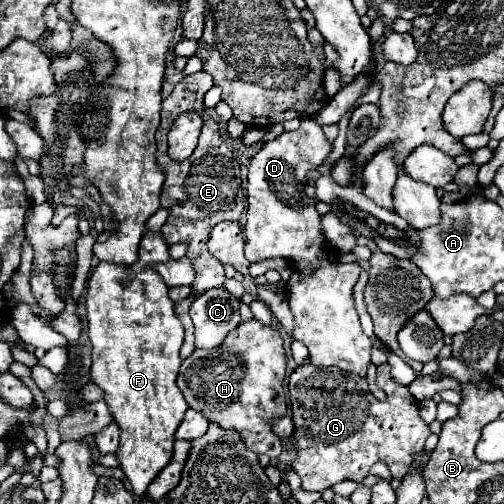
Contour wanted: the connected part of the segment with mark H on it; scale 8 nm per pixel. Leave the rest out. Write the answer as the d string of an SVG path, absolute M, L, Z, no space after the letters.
M256 318L240 322L220 346L214 350L196 348L180 366L178 388L184 394L184 400L190 408L202 412L210 422L220 424L222 428L234 428L240 432L246 448L268 454L270 458L278 458L284 450L282 438L274 434L272 424L286 414L286 394L284 394L284 378L286 378L286 350L284 340L274 326L264 326Z

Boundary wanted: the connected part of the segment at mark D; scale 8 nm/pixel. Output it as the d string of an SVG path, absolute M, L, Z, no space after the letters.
M304 118L298 130L284 132L276 140L266 142L264 148L250 160L248 172L248 220L244 226L246 234L246 258L250 262L260 262L268 258L284 258L290 260L292 266L290 280L286 282L286 296L290 310L296 320L294 340L300 340L308 352L310 360L316 366L338 366L340 370L352 372L360 378L366 378L366 370L370 366L370 338L362 332L358 312L354 306L352 288L358 282L360 266L358 264L344 264L338 258L330 258L324 252L326 238L322 236L322 216L316 210L316 200L308 198L304 192L304 178L310 170L316 170L326 162L332 152L332 144L322 132L322 126L314 118Z

